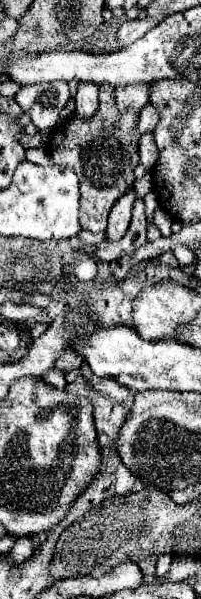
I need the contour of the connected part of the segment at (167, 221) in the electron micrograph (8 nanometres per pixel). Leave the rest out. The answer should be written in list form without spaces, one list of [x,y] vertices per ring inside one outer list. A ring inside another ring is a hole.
[[[157,207],[154,212],[153,222],[160,229],[162,236],[170,237],[172,234],[172,217],[161,207]]]

